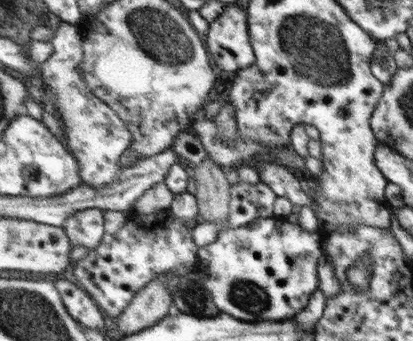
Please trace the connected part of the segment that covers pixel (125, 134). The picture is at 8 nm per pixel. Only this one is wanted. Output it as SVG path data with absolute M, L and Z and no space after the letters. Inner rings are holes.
M63 23L52 44L54 54L43 64L45 83L55 95L55 103L63 113L65 138L82 168L83 186L103 189L122 177L121 159L133 146L134 136L115 108L103 101L90 86L83 74L86 52L82 29L77 24Z

